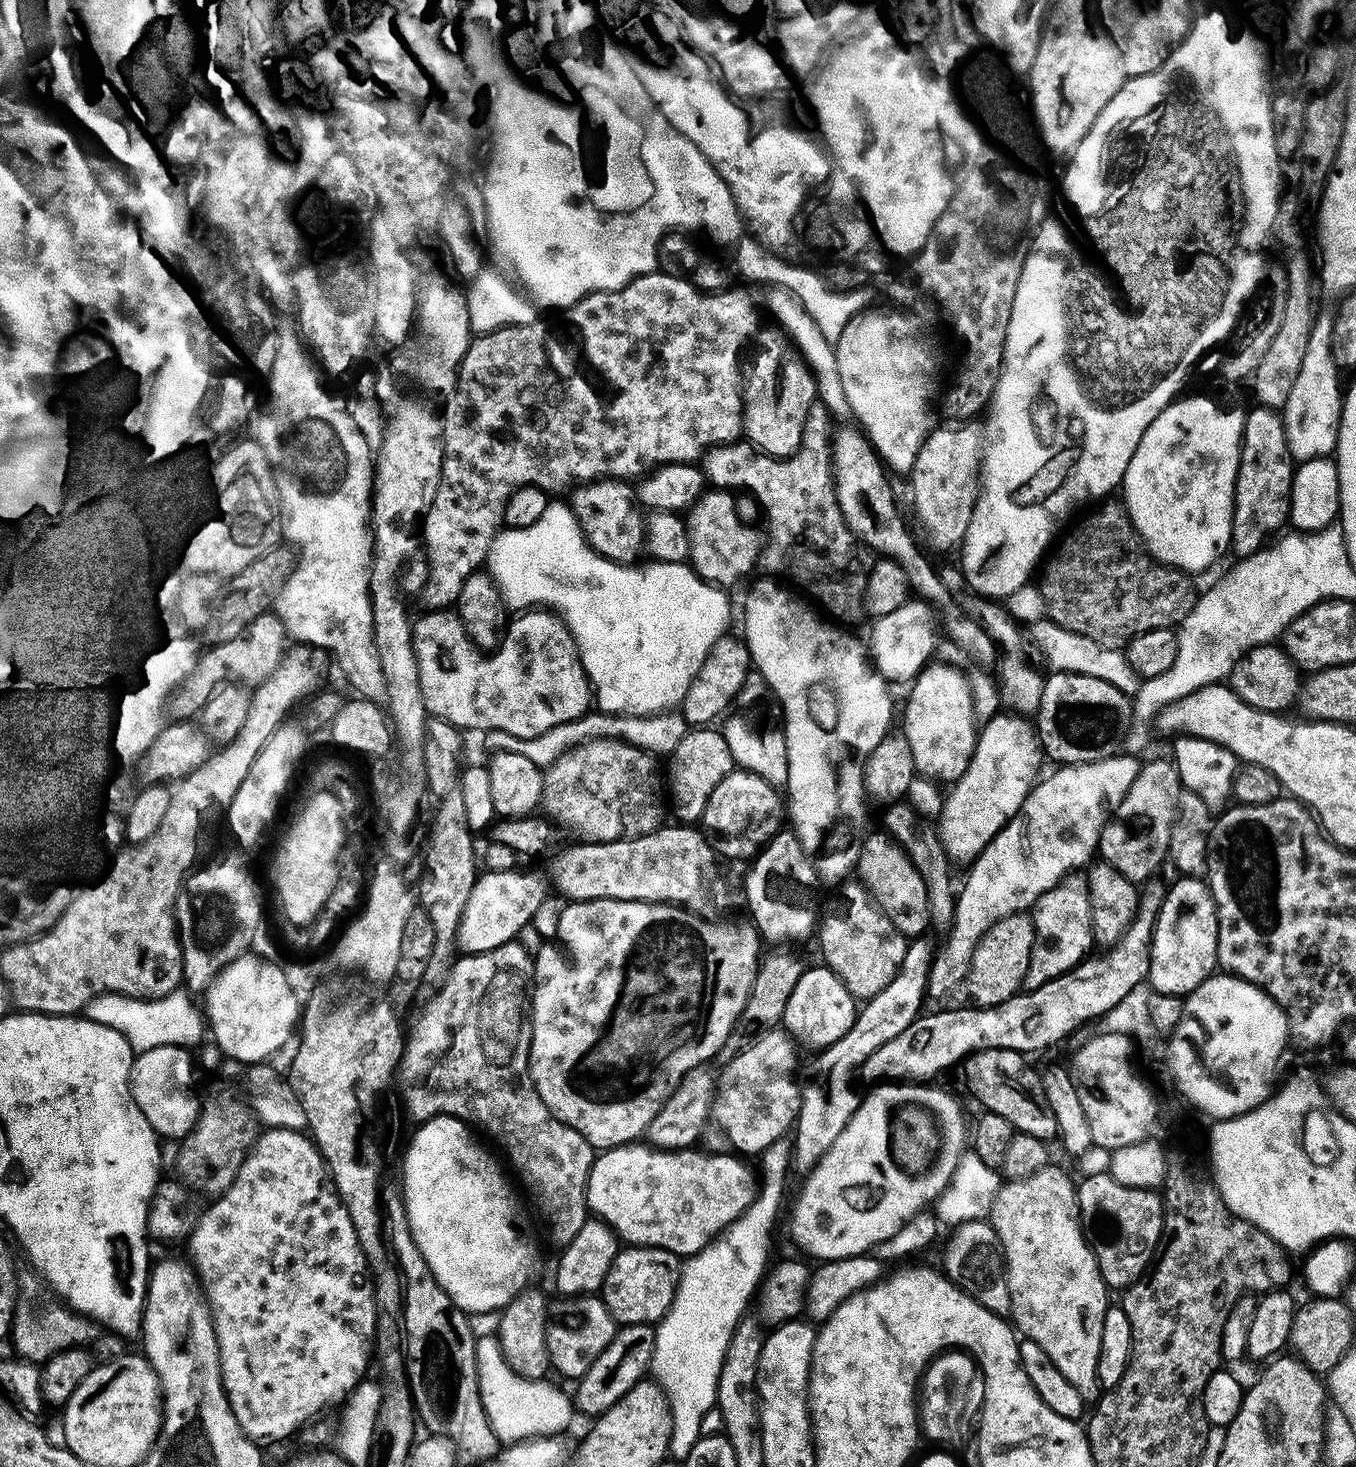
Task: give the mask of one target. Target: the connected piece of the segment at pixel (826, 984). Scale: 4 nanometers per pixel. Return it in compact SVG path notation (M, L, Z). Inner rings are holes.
M805 967L801 971L796 985L790 990L782 1024L793 1040L801 1045L809 1044L816 1050L823 1050L838 1042L854 1026L858 1001L848 993L844 983L832 973L831 968L819 967Z

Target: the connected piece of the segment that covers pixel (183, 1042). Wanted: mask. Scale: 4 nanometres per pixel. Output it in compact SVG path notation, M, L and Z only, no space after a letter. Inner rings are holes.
M177 990L162 999L142 1000L120 993L104 993L94 997L83 1010L85 1019L108 1025L118 1030L131 1045L133 1053L139 1054L146 1050L154 1050L154 1046L178 1045L194 1048L206 1034L203 1015L194 1008L189 998Z

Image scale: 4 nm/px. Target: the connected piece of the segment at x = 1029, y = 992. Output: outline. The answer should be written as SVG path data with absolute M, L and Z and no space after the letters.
M1153 878L1139 889L1140 905L1136 907L1136 916L1130 922L1128 929L1122 934L1116 944L1107 949L1105 956L1085 958L1070 972L1046 981L1042 986L1021 991L1011 996L1006 1002L989 1008L952 1008L949 1012L932 1012L929 1016L920 1014L910 1026L898 1034L896 1038L886 1042L878 1051L879 1058L884 1059L883 1079L888 1082L932 1082L939 1072L955 1066L959 1060L967 1061L973 1054L979 1054L988 1048L1005 1048L1015 1052L1033 1054L1064 1040L1075 1028L1084 1023L1095 1021L1107 1014L1110 1009L1130 992L1135 984L1148 979L1148 966L1150 962L1150 946L1152 945L1152 931L1156 925L1158 910L1164 901L1166 891L1165 881Z

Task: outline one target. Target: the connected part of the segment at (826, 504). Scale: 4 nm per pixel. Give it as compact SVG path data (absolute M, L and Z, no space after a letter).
M821 402L814 403L808 411L800 445L796 447L792 455L783 458L768 456L747 442L716 444L712 448L707 448L698 461L698 467L703 472L705 481L713 489L745 488L746 491L752 492L753 498L760 503L760 508L768 519L768 536L766 532L766 547L761 551L759 567L761 569L764 567L769 577L783 578L785 581L793 580L794 583L801 584L810 595L816 596L815 603L829 617L835 618L841 625L852 626L848 624L856 624L866 616L864 595L872 573L874 556L856 539L856 535L849 530L843 515L839 512L833 485L828 422L830 422L830 415L827 407Z

